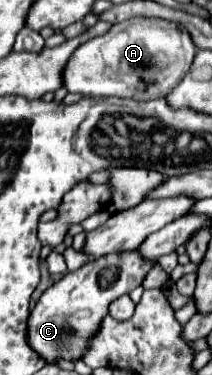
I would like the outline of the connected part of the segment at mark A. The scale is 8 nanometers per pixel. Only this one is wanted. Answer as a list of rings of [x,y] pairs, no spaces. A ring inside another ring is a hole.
[[[135,17],[113,25],[105,35],[79,45],[71,61],[63,67],[63,87],[83,97],[127,97],[151,101],[169,95],[169,91],[189,73],[195,57],[195,45],[187,29],[165,19]]]

